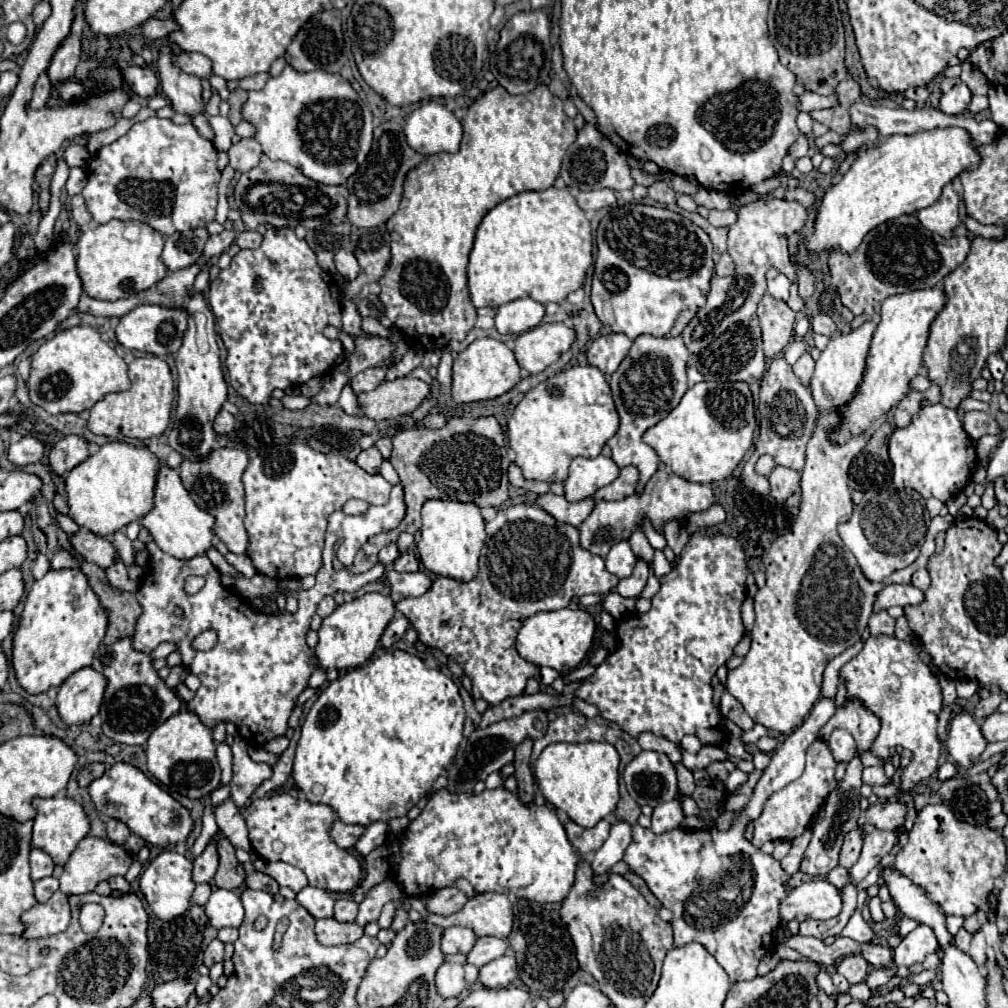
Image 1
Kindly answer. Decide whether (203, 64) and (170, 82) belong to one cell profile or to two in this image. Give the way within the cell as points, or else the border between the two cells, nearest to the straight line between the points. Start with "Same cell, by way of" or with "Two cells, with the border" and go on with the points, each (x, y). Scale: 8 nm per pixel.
Two cells, with the border (175, 50), (175, 52), (170, 56), (170, 60), (173, 62), (174, 68), (179, 68), (181, 69), (181, 71), (200, 77), (201, 79)

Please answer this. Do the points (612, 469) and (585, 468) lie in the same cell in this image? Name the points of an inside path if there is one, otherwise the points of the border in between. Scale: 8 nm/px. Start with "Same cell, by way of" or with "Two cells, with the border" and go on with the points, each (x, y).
Same cell, by way of (611, 470)

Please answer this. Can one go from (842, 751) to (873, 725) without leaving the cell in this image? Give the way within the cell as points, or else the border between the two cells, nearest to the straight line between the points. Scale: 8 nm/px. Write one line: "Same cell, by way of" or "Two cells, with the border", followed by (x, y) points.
Two cells, with the border (826, 739), (828, 739), (831, 736), (831, 733), (836, 728), (845, 729), (845, 731), (849, 732), (853, 736), (853, 739), (855, 739), (856, 752)

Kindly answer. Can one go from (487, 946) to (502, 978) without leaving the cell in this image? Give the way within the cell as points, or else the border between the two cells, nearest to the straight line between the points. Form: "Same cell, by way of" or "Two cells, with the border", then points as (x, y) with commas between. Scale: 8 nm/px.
Two cells, with the border (480, 968), (483, 965), (489, 963), (489, 961), (493, 961), (493, 959), (497, 959), (497, 957), (501, 957), (501, 955), (504, 955), (508, 952)

